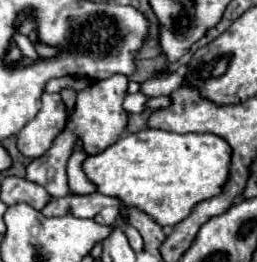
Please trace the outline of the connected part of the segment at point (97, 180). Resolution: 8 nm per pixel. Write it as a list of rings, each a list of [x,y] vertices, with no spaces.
[[[144,129],[120,137],[102,153],[88,155],[82,171],[102,195],[120,199],[122,205],[148,213],[160,227],[174,227],[186,219],[192,207],[222,191],[228,181],[232,149],[228,143],[210,133],[170,133]]]

